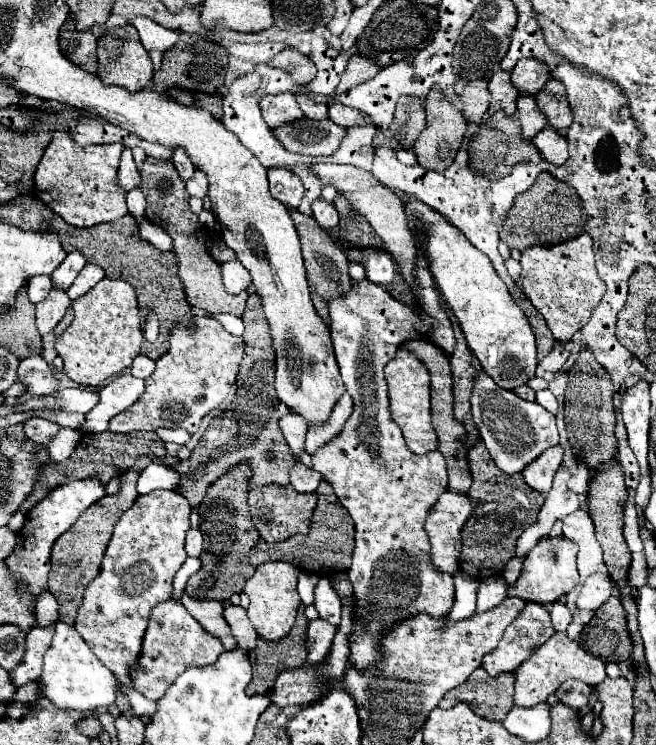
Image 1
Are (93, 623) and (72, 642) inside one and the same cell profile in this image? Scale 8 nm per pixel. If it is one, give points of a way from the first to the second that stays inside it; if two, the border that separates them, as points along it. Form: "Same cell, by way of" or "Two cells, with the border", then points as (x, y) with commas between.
Two cells, with the border (74, 626), (90, 648), (90, 651), (99, 659), (99, 662), (108, 667), (119, 679), (119, 682), (132, 686)

